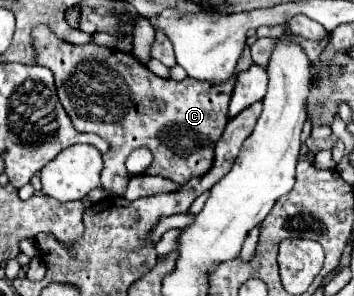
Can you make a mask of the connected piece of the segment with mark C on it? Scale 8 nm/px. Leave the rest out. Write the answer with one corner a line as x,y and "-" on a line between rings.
36,26
32,36
38,52
36,62
54,72
58,98
72,118
74,128
78,132
94,132
110,144
110,150
102,156
104,190
116,196
126,192
126,158
132,150
142,146
154,156
152,166
146,172
164,176
176,184
184,184
210,170
214,144
230,120
228,102
234,78
220,86
194,78
182,82
164,80
152,74
132,54
96,44
74,46
58,40
48,26

